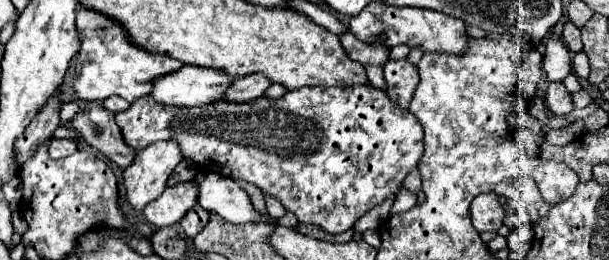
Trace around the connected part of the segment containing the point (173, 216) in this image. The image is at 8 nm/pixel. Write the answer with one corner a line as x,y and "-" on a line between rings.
180,183
176,187
166,187
164,193
146,205
144,217
156,227
168,227
178,223
186,211
196,205
198,189
194,183

